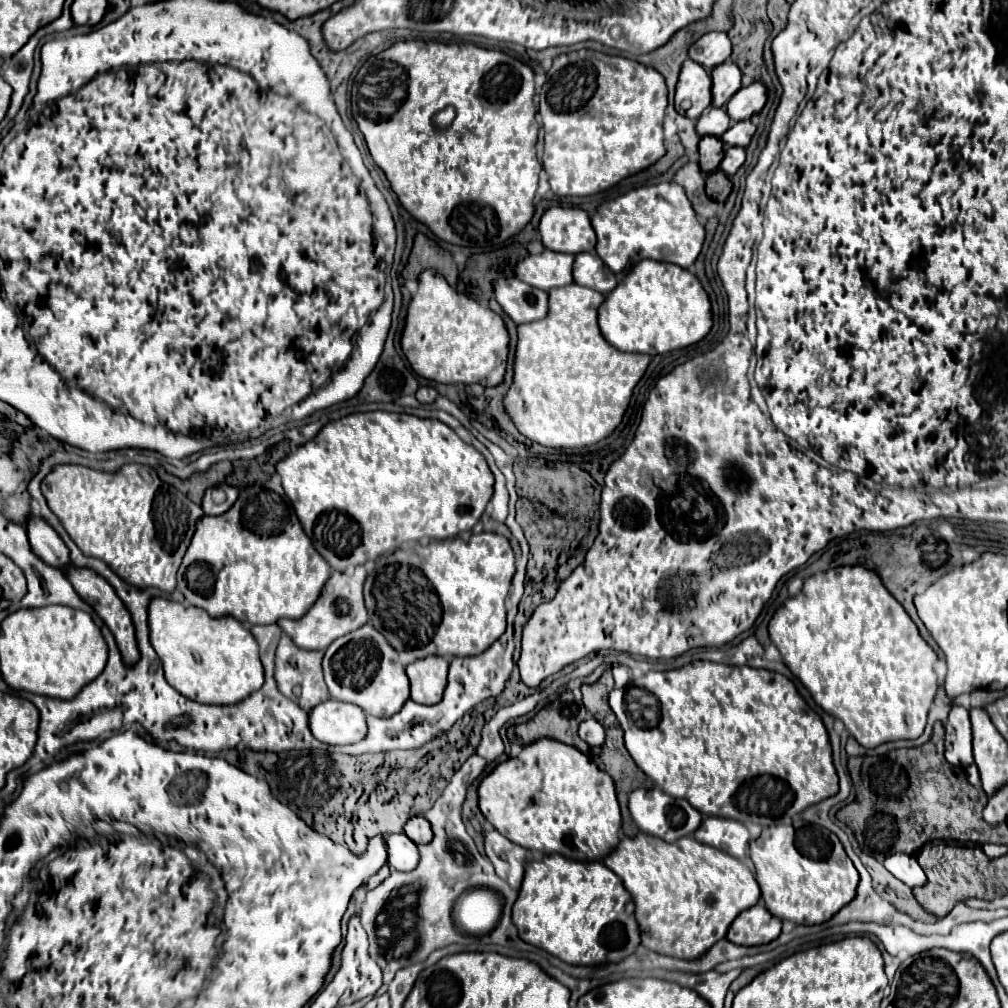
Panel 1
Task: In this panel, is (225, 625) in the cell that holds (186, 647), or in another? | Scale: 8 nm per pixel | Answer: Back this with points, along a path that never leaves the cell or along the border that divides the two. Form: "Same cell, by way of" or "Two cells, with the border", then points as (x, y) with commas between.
Same cell, by way of (204, 632)

